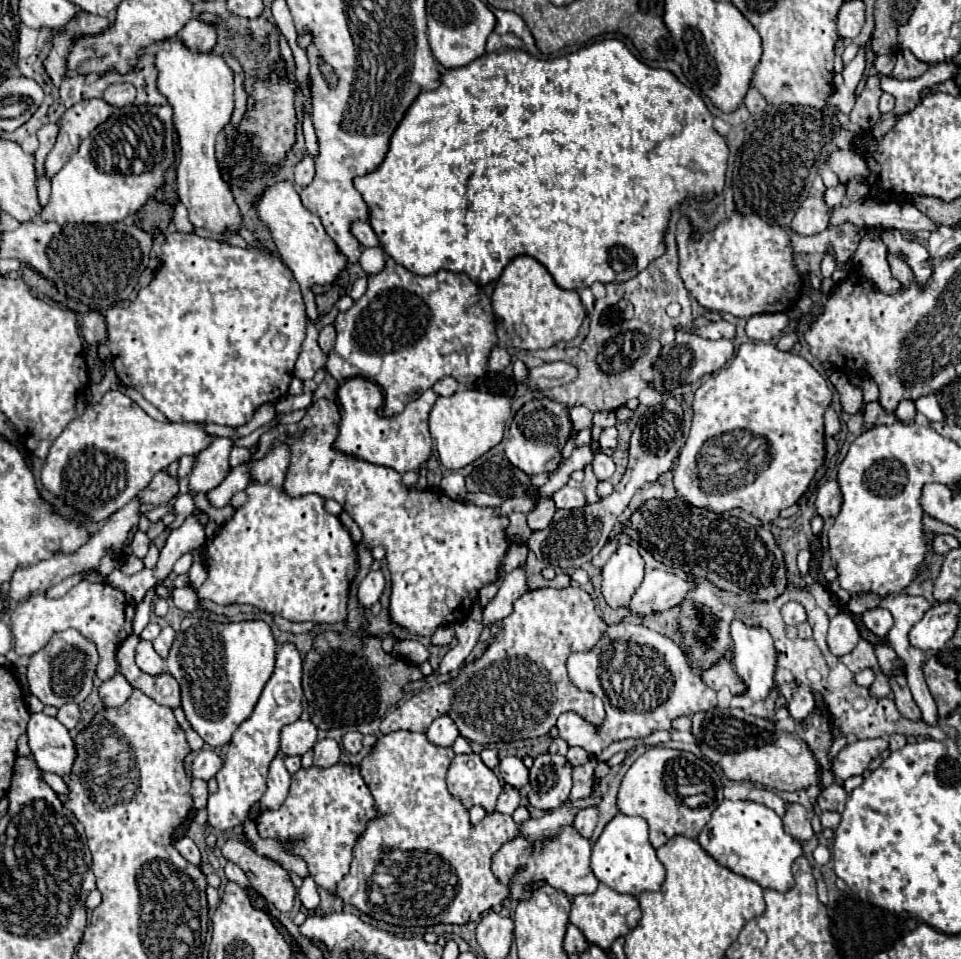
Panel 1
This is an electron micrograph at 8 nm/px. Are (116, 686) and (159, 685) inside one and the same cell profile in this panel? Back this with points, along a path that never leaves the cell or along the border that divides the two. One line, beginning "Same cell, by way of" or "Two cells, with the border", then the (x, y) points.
Two cells, with the border (118, 669), (126, 677), (126, 680), (130, 682), (130, 684), (135, 689)

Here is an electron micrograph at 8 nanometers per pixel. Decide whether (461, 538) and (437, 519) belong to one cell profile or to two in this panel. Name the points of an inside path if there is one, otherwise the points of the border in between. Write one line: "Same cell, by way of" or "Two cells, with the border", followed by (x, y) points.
Same cell, by way of (456, 522)

